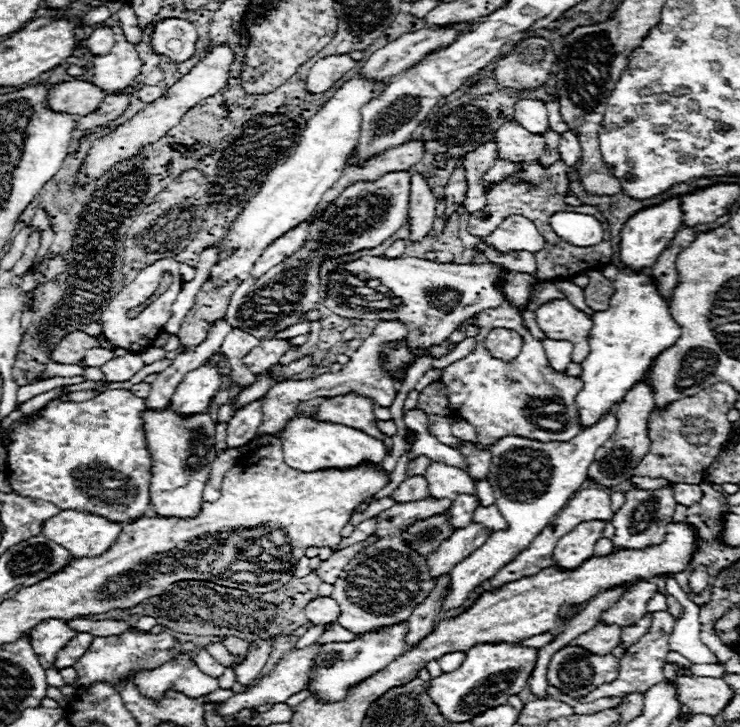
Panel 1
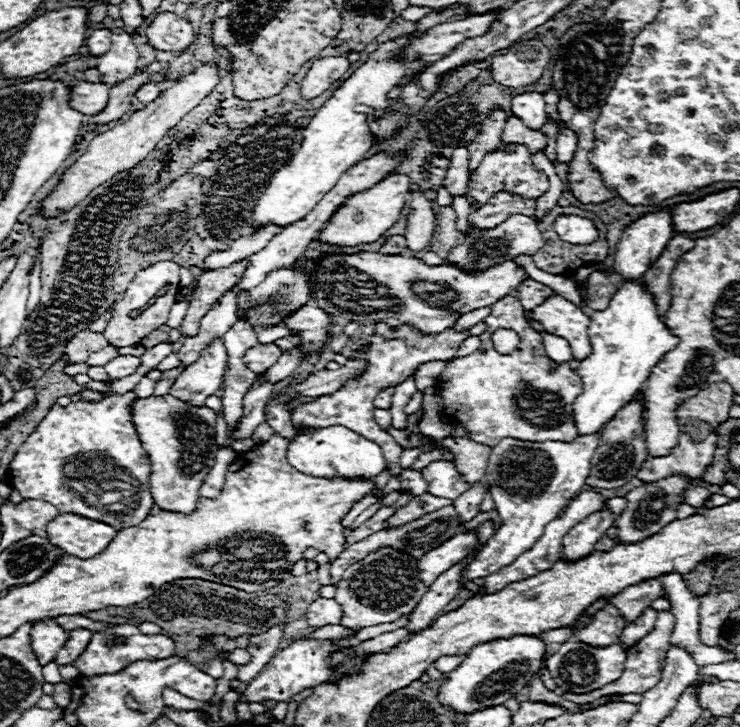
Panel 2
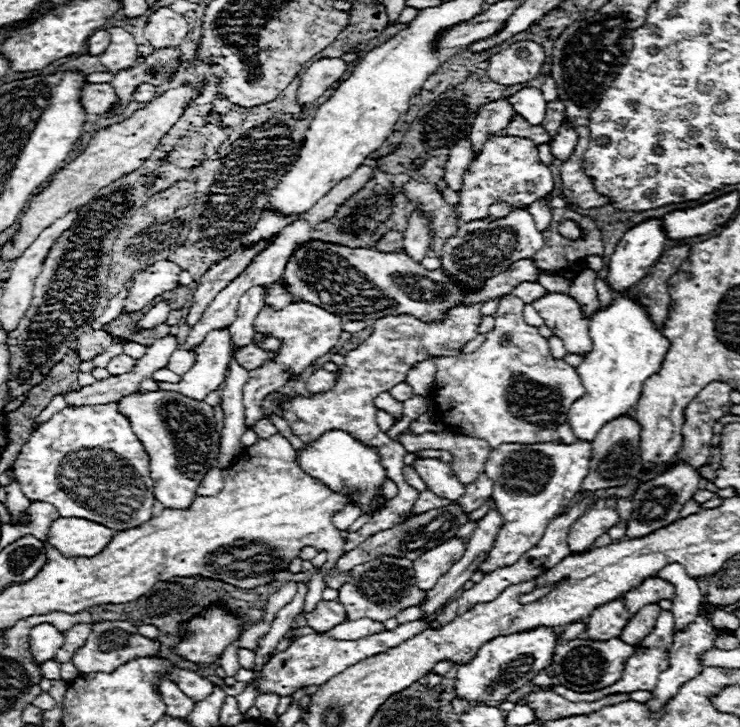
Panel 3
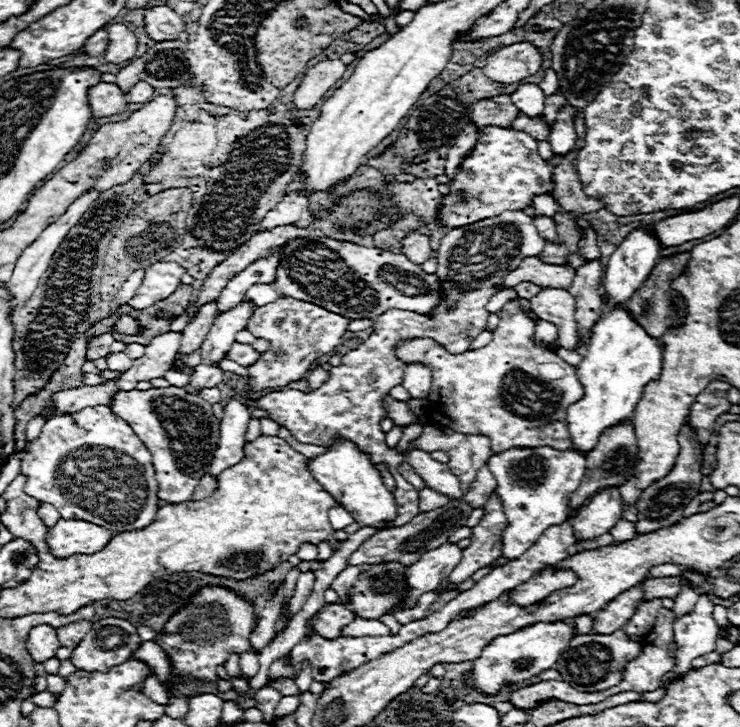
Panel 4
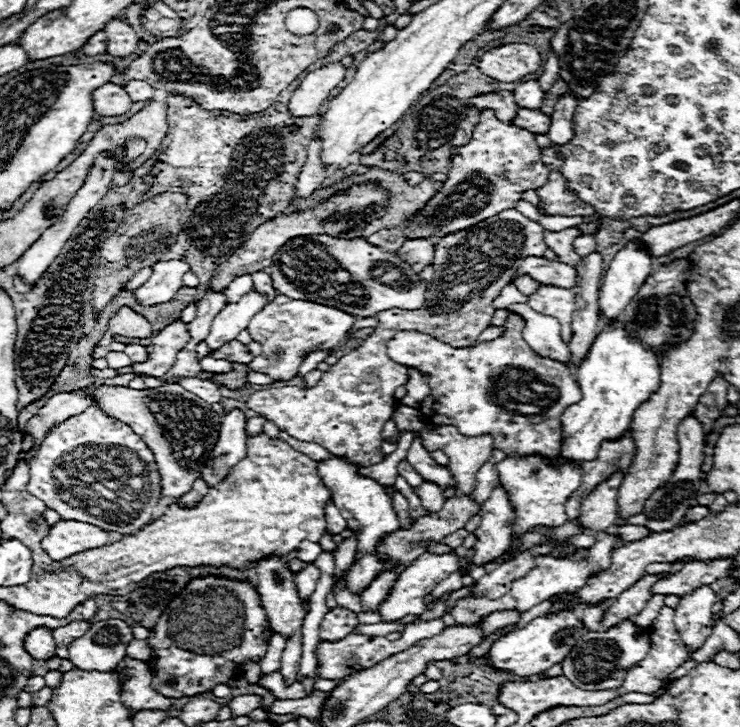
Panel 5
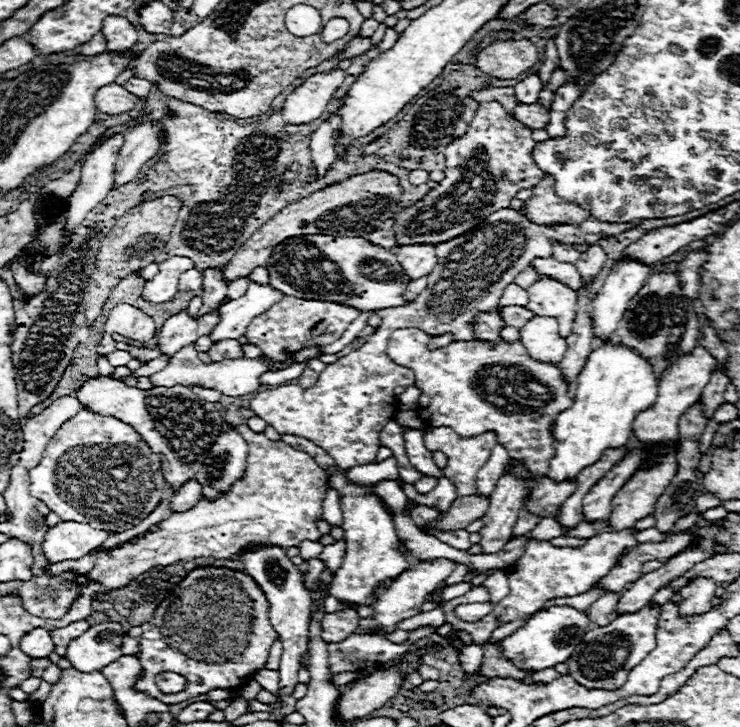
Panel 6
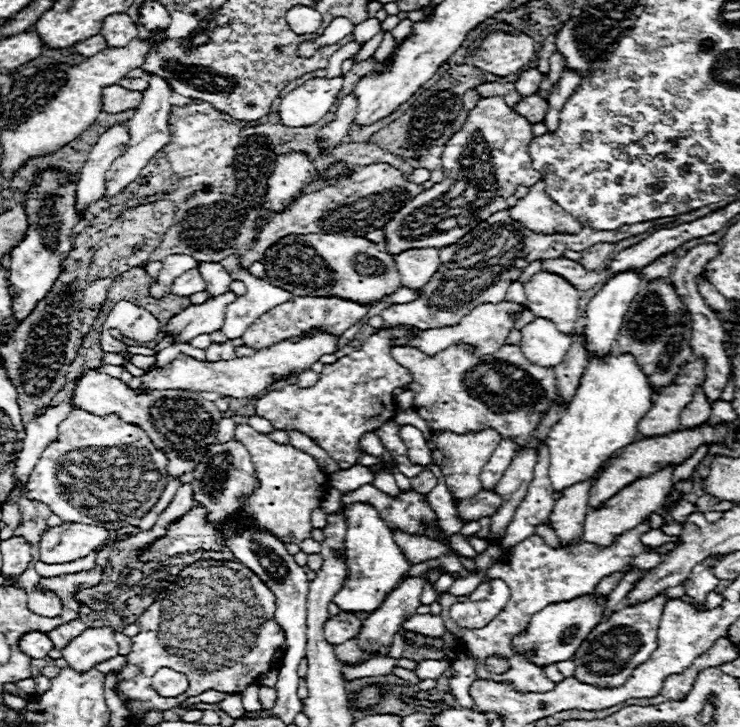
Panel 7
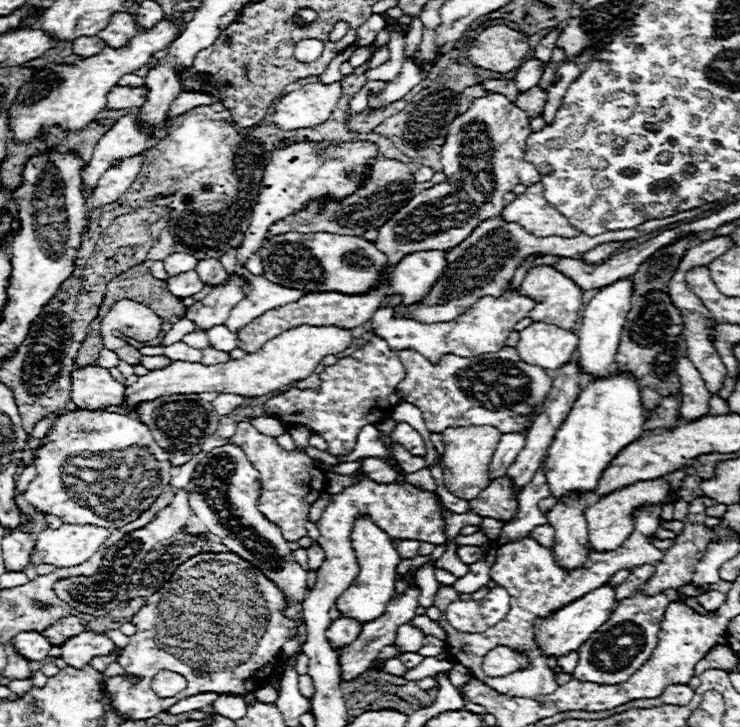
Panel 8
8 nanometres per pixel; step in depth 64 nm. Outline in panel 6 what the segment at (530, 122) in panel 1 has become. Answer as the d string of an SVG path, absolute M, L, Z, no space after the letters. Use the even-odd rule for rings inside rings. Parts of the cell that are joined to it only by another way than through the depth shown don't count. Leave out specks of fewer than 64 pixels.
M530 74L514 86L518 102L524 102L524 104L534 104L538 100L540 90L542 90L542 80L538 78L538 74Z

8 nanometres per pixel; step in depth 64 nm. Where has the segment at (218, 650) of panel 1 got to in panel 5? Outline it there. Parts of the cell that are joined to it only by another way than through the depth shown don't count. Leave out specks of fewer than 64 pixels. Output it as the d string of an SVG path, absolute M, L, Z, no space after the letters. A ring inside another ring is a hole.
M248 661L242 666L241 676L251 684L258 682L260 673L261 669L257 662Z

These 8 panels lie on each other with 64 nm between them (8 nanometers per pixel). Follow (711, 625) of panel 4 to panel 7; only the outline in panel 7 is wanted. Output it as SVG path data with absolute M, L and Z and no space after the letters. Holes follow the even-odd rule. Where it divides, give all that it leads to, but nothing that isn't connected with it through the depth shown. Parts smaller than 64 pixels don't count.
M710 556L710 558L706 558L702 564L698 564L698 566L692 570L690 578L684 582L686 594L692 596L694 600L698 600L700 604L704 602L704 596L706 596L710 590L714 590L716 584L720 582L720 580L714 576L714 572L712 572L712 566L714 566L720 558L722 558L722 556Z

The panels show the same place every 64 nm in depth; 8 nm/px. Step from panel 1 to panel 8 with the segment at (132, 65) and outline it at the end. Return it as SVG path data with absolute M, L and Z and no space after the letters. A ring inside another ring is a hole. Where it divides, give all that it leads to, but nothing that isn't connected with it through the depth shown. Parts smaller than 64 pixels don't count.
M124 12L124 14L112 14L110 24L98 32L98 36L110 46L110 48L120 48L124 46L132 36L138 34L138 24L134 18Z

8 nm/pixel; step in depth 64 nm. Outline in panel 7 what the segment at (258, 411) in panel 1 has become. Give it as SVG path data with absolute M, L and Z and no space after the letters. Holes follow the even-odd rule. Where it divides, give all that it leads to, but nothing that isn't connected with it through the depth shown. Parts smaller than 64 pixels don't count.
M296 296L290 302L272 308L270 312L262 314L254 320L254 324L242 334L244 346L262 350L274 342L280 342L284 338L294 338L302 332L310 330L324 330L332 334L342 334L350 326L354 326L358 320L362 320L372 306L362 306L358 302L346 302L344 298L318 298L318 296Z

